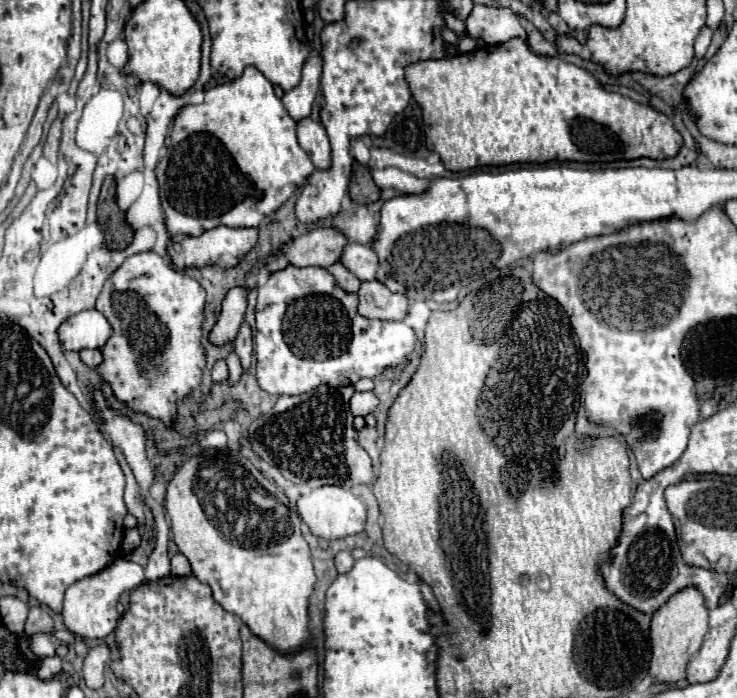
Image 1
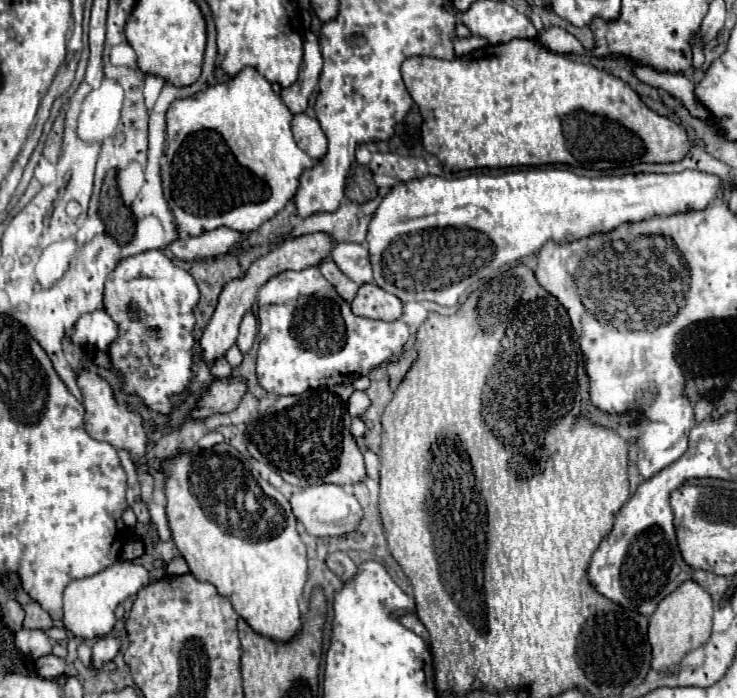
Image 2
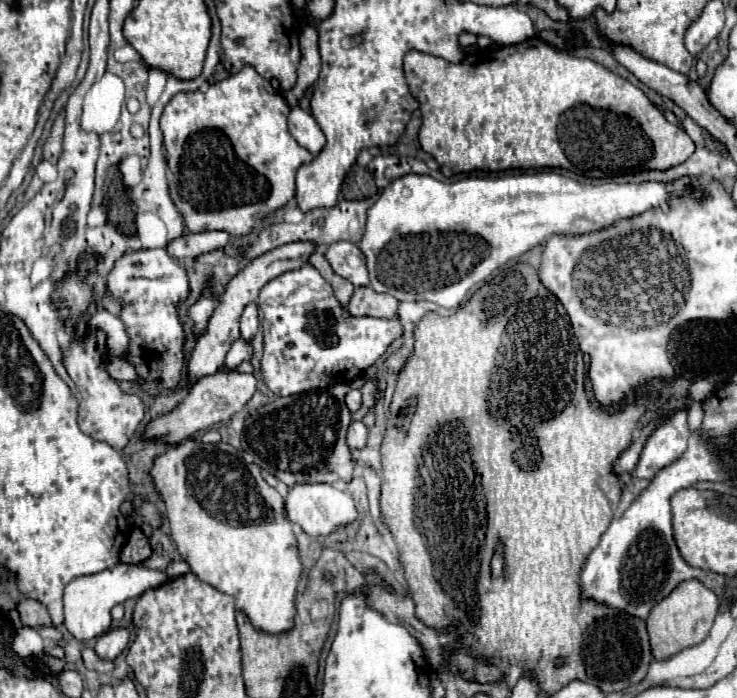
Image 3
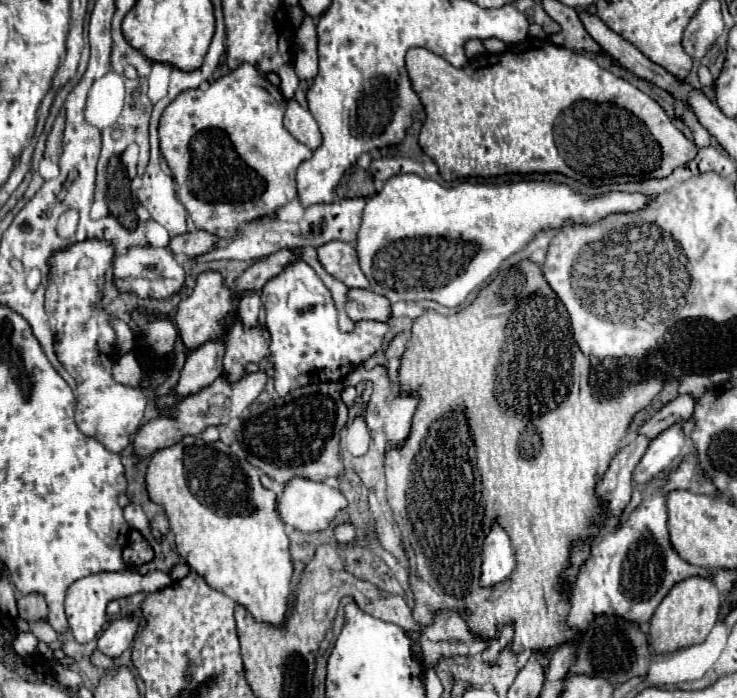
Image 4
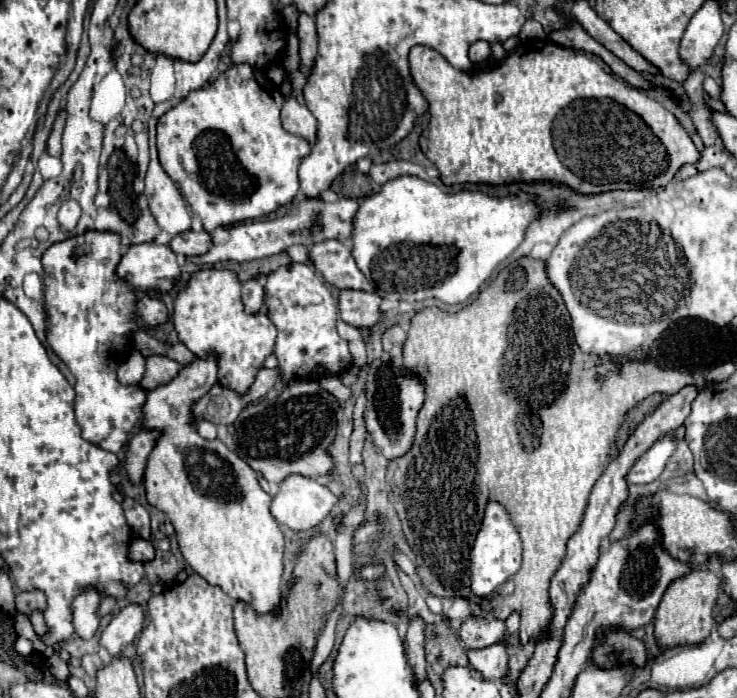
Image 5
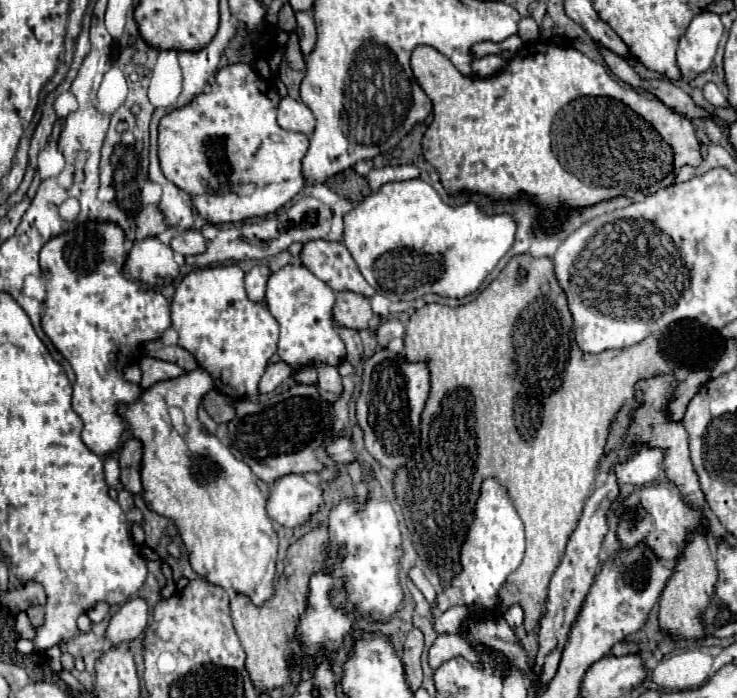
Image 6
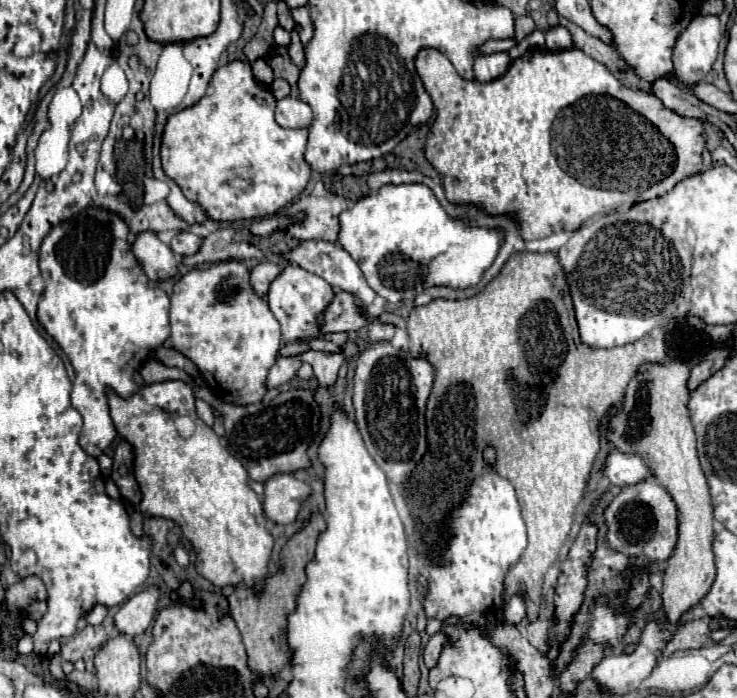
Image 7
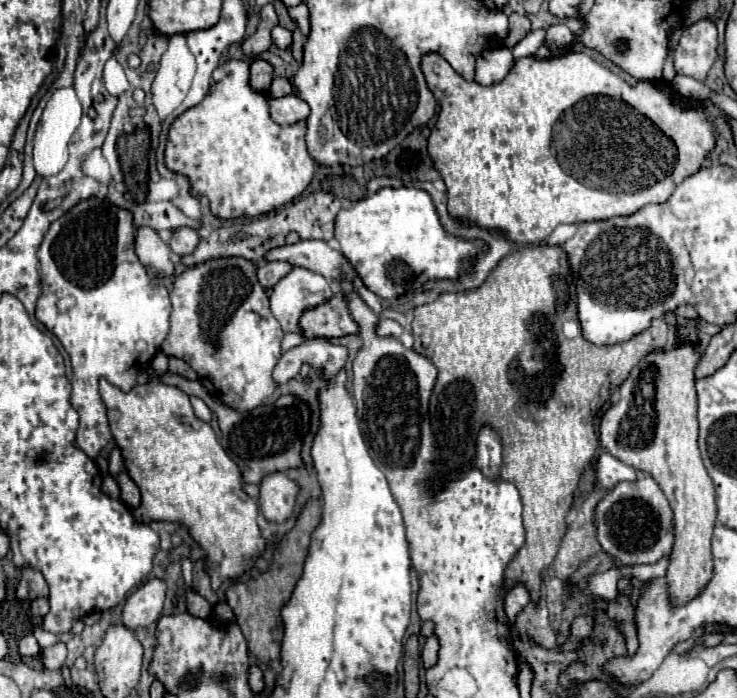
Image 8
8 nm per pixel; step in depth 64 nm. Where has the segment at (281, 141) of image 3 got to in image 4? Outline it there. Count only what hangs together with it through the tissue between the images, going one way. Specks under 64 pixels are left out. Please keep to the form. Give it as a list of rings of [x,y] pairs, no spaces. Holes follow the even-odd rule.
[[[242,64],[212,82],[206,90],[196,88],[182,92],[164,110],[158,126],[160,150],[172,172],[178,198],[186,206],[198,230],[228,236],[228,230],[236,230],[256,218],[274,214],[286,202],[296,198],[296,168],[302,160],[312,156],[312,150],[298,142],[282,126],[284,108],[286,98],[280,94],[280,90],[272,86],[252,64]],[[242,166],[250,166],[250,170],[256,172],[262,180],[242,180]]]

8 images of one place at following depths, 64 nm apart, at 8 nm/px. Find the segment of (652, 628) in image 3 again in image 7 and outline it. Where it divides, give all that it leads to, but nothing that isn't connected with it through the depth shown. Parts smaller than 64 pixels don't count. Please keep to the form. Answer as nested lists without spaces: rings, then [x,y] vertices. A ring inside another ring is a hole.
[[[672,358],[666,362],[646,362],[638,368],[636,376],[630,380],[624,392],[622,410],[610,416],[606,440],[612,448],[616,448],[622,454],[636,454],[648,460],[648,466],[654,474],[654,478],[668,490],[672,496],[676,508],[678,508],[678,542],[672,552],[672,556],[666,560],[664,568],[664,590],[662,590],[662,608],[670,622],[676,622],[682,612],[686,612],[692,604],[698,604],[710,590],[716,568],[714,568],[714,554],[712,554],[712,536],[714,536],[714,508],[712,508],[712,496],[708,480],[702,472],[698,452],[696,452],[696,432],[690,418],[688,402],[690,402],[690,362],[682,358]]]

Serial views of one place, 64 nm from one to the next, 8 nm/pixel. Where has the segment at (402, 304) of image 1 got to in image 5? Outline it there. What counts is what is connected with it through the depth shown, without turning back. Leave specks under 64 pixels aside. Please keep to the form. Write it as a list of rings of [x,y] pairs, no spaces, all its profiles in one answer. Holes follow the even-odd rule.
[[[342,290],[338,298],[340,320],[356,328],[372,328],[382,316],[378,304],[380,304],[380,298],[372,292]]]

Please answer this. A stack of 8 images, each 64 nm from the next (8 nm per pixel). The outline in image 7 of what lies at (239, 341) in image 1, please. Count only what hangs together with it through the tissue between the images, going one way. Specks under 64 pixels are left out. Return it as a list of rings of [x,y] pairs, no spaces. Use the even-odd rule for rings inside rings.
[[[262,264],[254,266],[252,272],[252,288],[256,288],[256,292],[260,292],[260,296],[268,294],[268,288],[272,284],[272,280],[282,272],[284,268],[280,264],[272,264],[272,268],[262,268]]]

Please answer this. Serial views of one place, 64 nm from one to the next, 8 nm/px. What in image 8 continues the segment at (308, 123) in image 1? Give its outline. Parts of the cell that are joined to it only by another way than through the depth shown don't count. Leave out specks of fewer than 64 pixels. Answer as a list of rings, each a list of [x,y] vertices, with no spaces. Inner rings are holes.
[[[288,94],[288,96],[282,96],[282,98],[270,96],[268,104],[270,104],[272,120],[280,126],[294,124],[296,120],[306,120],[306,116],[310,112],[308,104],[302,98],[298,98],[296,94]]]

